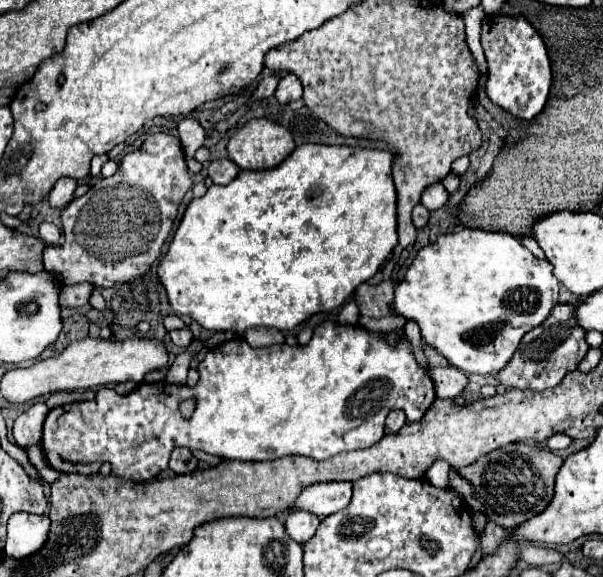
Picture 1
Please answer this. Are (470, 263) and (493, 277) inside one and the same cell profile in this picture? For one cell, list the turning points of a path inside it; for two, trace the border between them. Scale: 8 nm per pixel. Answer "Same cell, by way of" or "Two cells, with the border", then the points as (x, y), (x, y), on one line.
Same cell, by way of (477, 276)

